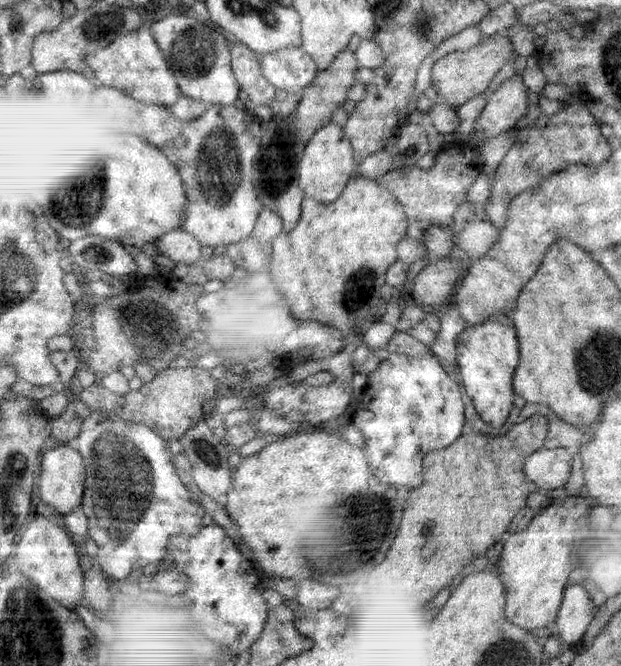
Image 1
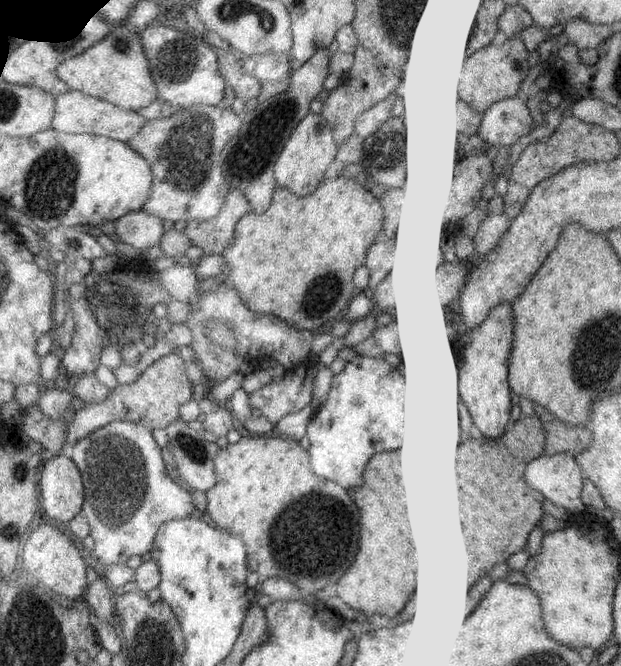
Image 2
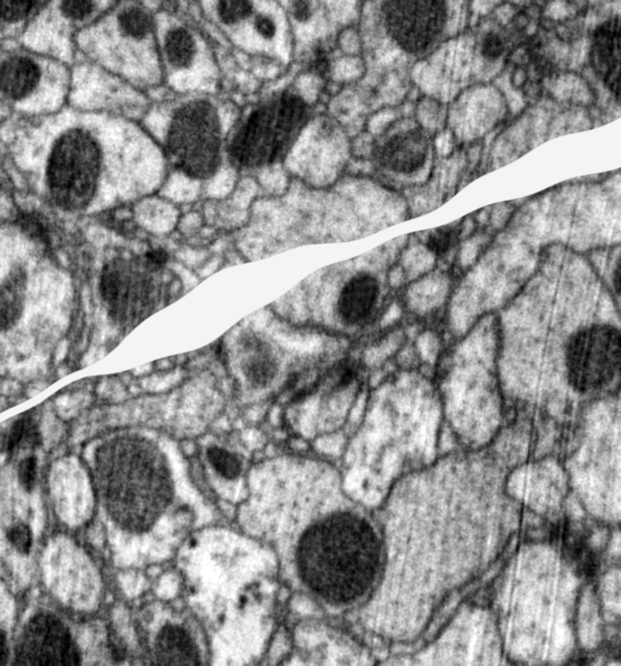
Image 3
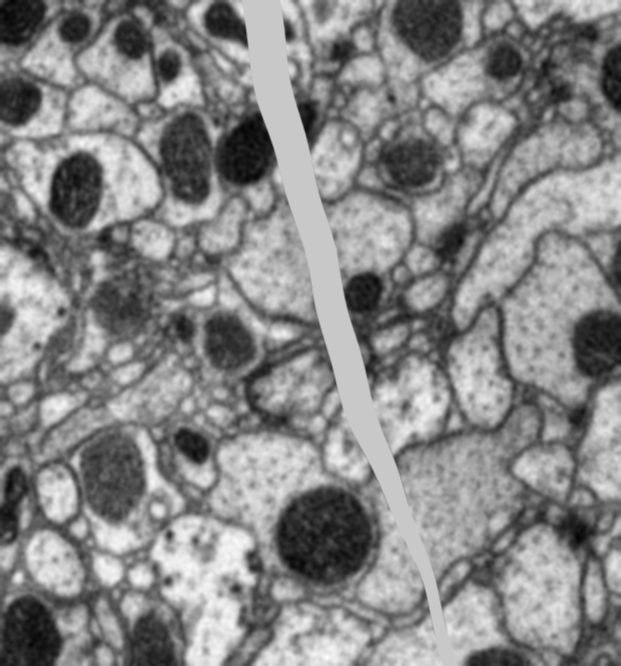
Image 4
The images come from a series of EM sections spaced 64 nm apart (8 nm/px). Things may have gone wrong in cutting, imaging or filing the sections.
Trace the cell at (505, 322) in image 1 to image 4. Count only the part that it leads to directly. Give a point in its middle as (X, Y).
(481, 387)

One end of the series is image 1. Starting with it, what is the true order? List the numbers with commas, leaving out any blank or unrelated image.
1, 2, 3, 4

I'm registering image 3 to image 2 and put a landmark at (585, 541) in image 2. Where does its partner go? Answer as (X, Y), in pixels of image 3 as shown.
(558, 551)

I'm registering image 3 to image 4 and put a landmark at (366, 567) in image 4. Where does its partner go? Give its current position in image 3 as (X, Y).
(370, 592)

